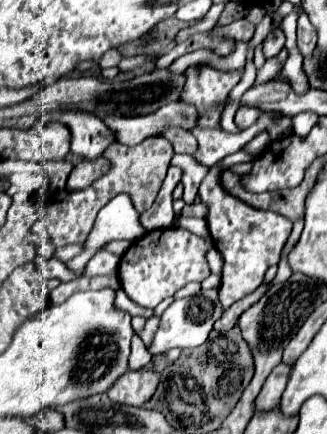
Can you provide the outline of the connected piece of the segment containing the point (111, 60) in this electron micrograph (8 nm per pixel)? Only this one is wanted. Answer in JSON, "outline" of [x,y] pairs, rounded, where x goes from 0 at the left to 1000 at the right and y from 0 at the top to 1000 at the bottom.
{"outline":[[[339,113],[324,120],[303,138],[306,159],[358,152],[373,129],[355,113]]]}

